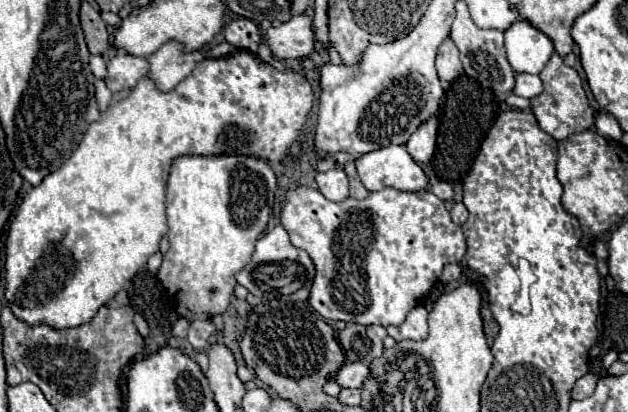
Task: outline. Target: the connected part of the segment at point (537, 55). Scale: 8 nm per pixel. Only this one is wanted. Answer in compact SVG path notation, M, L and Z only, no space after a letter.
M519 18L505 30L505 50L511 68L529 74L539 74L555 52L551 38L541 30L535 30L525 18Z

